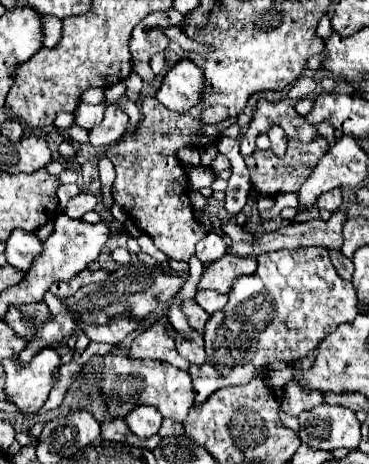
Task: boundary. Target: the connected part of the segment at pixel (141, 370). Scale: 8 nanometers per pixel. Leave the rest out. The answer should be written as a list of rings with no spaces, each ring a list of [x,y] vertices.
[[[97,355],[87,363],[85,375],[87,373],[89,379],[91,377],[97,379],[97,385],[107,395],[109,417],[123,419],[125,413],[129,413],[129,409],[133,409],[135,405],[153,405],[159,409],[163,417],[169,417],[173,421],[183,421],[195,403],[195,389],[189,373],[165,361],[133,361],[131,357]]]

